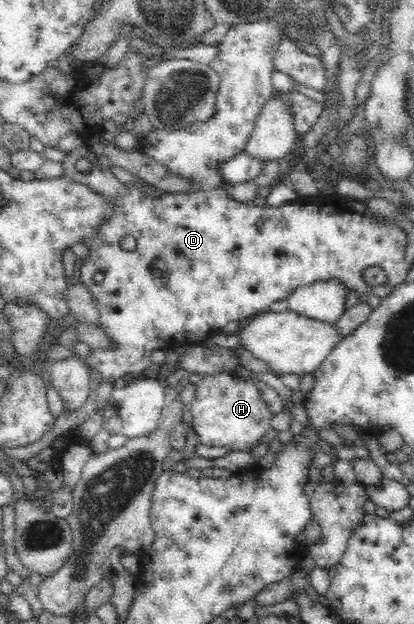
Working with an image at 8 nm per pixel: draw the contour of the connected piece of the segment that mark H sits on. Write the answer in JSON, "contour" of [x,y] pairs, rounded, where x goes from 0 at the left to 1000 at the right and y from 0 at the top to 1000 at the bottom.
{"contour":[[[531,596],[517,601],[490,601],[473,619],[471,641],[461,647],[464,683],[483,699],[483,708],[519,716],[543,716],[556,723],[609,723],[630,702],[655,689],[655,673],[664,667],[640,646],[623,619],[611,611],[572,604],[565,598]]]}

